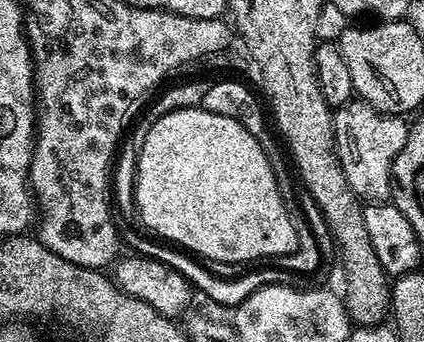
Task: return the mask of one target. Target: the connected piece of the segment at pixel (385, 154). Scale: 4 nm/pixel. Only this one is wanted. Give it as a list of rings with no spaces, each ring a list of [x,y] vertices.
[[[355,98],[334,109],[331,125],[335,131],[335,154],[356,196],[367,202],[383,202],[391,194],[391,167],[407,141],[408,121],[403,116],[378,112],[371,104]]]

